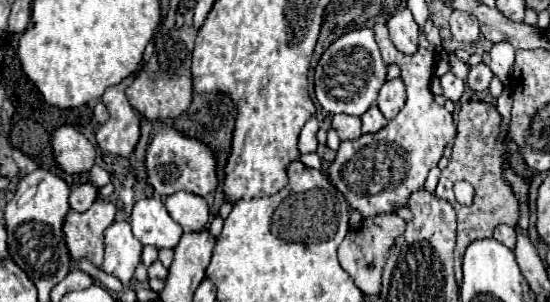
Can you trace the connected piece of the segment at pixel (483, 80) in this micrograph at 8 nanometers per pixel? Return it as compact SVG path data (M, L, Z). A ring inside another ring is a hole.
M476 65L470 69L466 83L472 91L486 91L490 85L490 79L492 79L490 67L488 65Z

